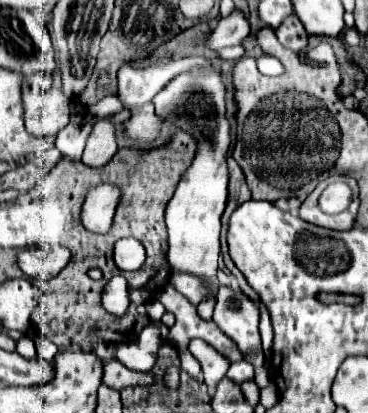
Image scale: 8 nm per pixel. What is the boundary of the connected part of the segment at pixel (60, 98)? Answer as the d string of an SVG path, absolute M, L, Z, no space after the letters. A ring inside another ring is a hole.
M26 82L22 84L24 100L24 122L26 128L36 136L56 134L70 122L70 100L60 88L48 92L34 92Z

